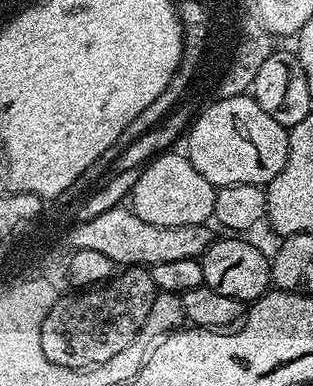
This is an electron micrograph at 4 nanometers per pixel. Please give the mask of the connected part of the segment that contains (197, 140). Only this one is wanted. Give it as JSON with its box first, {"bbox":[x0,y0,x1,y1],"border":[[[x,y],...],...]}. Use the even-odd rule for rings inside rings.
{"bbox":[187,95,288,187],"border":[[[251,95],[212,99],[197,117],[195,114],[187,137],[189,163],[202,179],[217,187],[238,183],[266,187],[286,167],[288,129],[270,119]]]}

